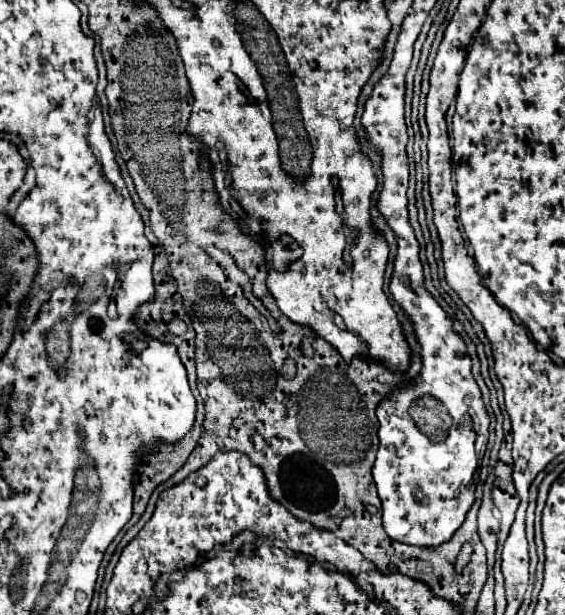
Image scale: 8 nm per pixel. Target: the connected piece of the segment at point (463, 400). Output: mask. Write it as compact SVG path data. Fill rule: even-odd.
M381 155L381 171L387 171L387 187L381 189L377 199L377 211L385 217L387 225L393 229L399 249L395 257L395 271L391 279L391 293L395 303L411 319L417 343L421 347L421 357L425 367L413 379L409 387L399 387L395 395L389 395L377 407L379 419L379 449L373 463L373 479L379 489L379 499L383 503L383 527L387 535L395 541L419 547L437 547L453 537L453 533L465 521L465 513L475 501L475 481L479 473L479 463L487 443L489 417L481 401L479 387L471 375L471 359L467 355L463 339L453 331L451 319L437 305L424 287L423 264L419 261L419 243L409 225L407 217L407 155Z

